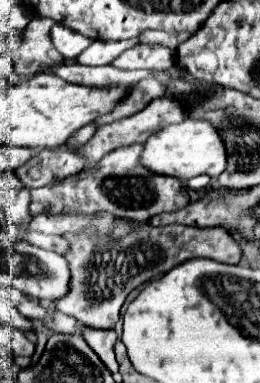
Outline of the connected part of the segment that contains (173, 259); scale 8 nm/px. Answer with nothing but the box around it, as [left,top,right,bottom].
[56,226,242,328]

